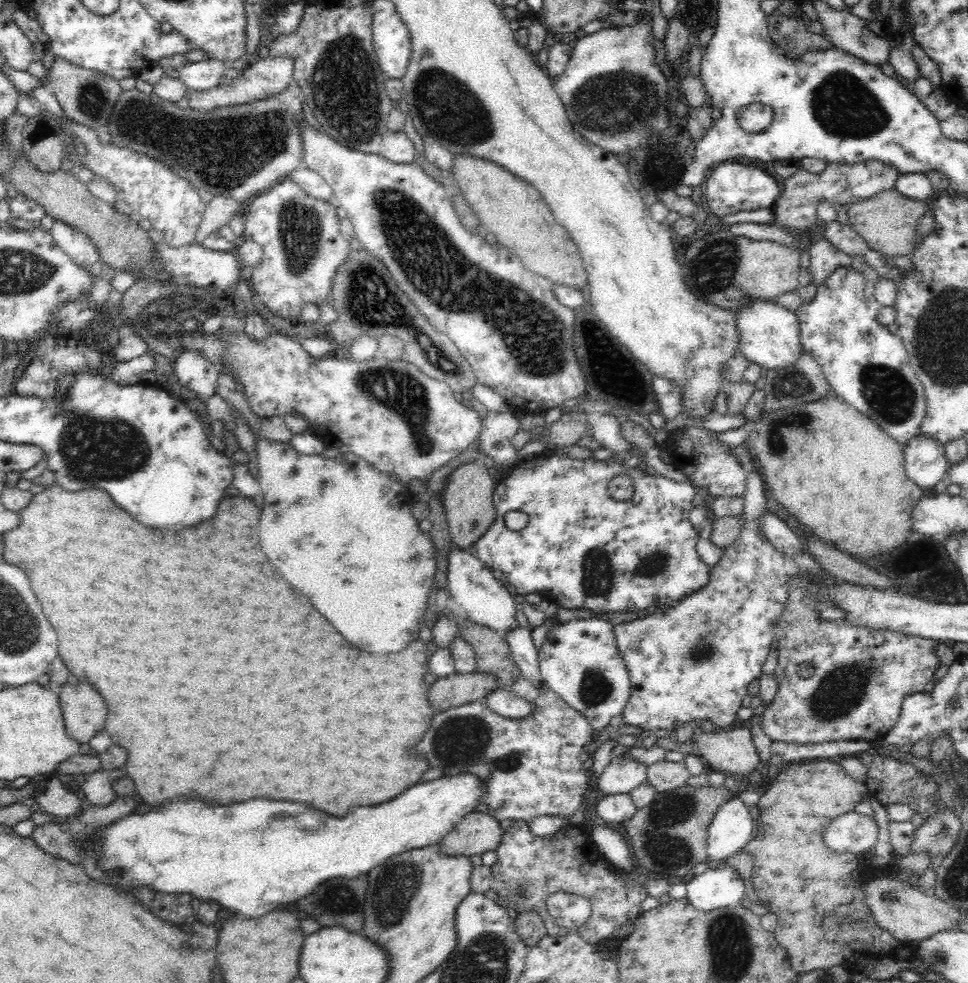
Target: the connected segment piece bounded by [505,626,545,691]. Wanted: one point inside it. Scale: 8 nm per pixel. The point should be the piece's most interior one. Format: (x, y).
(522, 649)

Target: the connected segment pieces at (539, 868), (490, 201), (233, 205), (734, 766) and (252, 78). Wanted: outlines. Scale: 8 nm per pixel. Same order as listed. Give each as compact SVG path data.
M514 821L502 833L500 842L496 845L496 862L491 866L492 884L491 895L506 902L507 906L520 911L536 911L542 920L547 934L553 937L562 936L569 932L563 926L558 926L550 918L547 911L546 899L557 892L574 893L585 896L591 902L591 915L589 919L576 931L583 940L589 944L599 945L602 940L624 940L632 930L635 918L642 912L641 902L647 898L641 888L643 877L640 873L630 871L630 880L624 884L623 878L616 878L609 869L606 860L597 851L592 840L586 836L583 827L568 824L552 838L536 838L529 830L528 823Z
M455 155L452 173L458 189L472 207L480 224L492 232L498 243L521 259L522 265L553 284L585 292L588 273L570 233L558 223L550 205L534 185L501 166L473 156Z
M219 196L210 197L193 242L198 246L203 246L204 240L210 234L216 232L222 226L230 224L232 216L239 212L243 212L243 209L238 208L238 204L234 199Z
M737 727L730 730L714 730L712 733L703 733L695 730L693 738L686 744L681 744L679 752L687 756L696 754L707 764L708 771L720 771L725 774L734 775L739 780L753 779L757 770L762 770L763 774L767 766L760 759L760 755L754 741L752 740L752 729Z
M268 57L265 60L254 58L248 67L244 69L242 76L234 79L231 85L210 88L208 92L194 92L189 90L188 106L194 110L204 112L204 110L211 108L262 100L262 98L268 95L272 96L286 90L293 83L292 70L294 70L292 59L284 57Z

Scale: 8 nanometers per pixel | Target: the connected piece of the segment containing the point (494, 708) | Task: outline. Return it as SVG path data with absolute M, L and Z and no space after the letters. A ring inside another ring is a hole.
M497 687L485 696L485 703L492 712L503 717L524 717L534 708L534 704L516 696L509 688Z

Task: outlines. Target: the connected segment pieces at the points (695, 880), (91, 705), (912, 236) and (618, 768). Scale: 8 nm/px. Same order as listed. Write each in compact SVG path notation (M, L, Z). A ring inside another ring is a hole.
M710 865L710 868L698 875L691 875L685 882L685 898L691 907L698 912L710 912L720 908L739 906L741 898L746 896L742 879L734 869L724 865Z
M74 678L57 689L63 714L64 733L78 744L89 743L104 731L106 706L98 692L88 684L78 684Z
M892 188L868 200L850 204L847 209L848 225L866 241L868 247L877 250L885 257L910 256L923 240L918 227L921 226L920 219L926 211L927 202L904 198Z
M615 752L612 756L610 764L604 769L603 773L598 777L594 783L595 792L601 792L604 797L614 796L616 794L629 794L634 788L645 782L646 766L642 766L629 758L620 756Z

